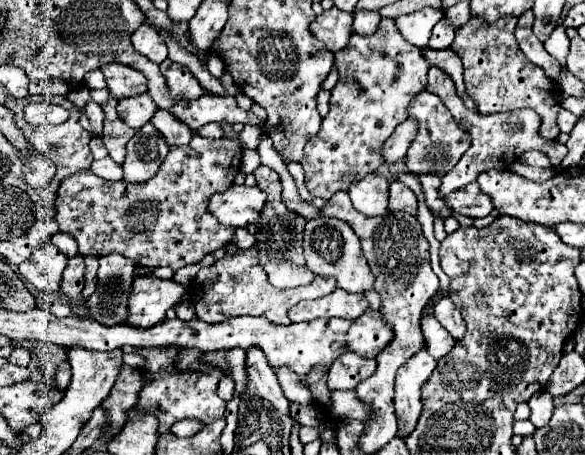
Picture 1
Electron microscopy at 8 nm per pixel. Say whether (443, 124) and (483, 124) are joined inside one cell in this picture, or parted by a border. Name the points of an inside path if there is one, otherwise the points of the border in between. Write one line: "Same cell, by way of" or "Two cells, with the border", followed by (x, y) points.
Two cells, with the border (439, 97), (444, 106), (452, 113), (453, 119), (458, 123), (459, 127), (469, 134), (469, 148), (464, 152)

